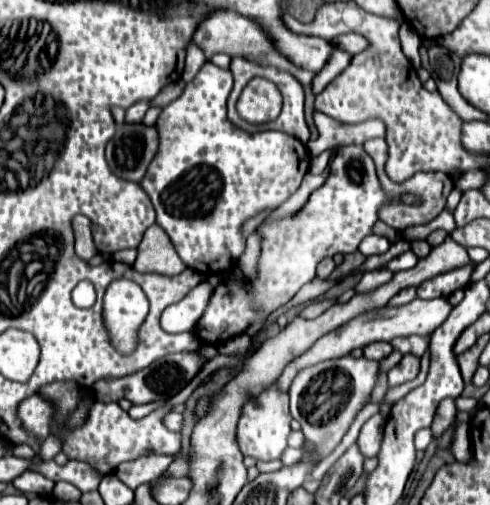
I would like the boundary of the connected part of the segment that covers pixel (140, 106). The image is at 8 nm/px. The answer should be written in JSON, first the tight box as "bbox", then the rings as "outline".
{"bbox":[126,101,150,121],"outline":[[[138,101],[126,111],[126,121],[142,121],[146,111],[150,109],[150,101]]]}

